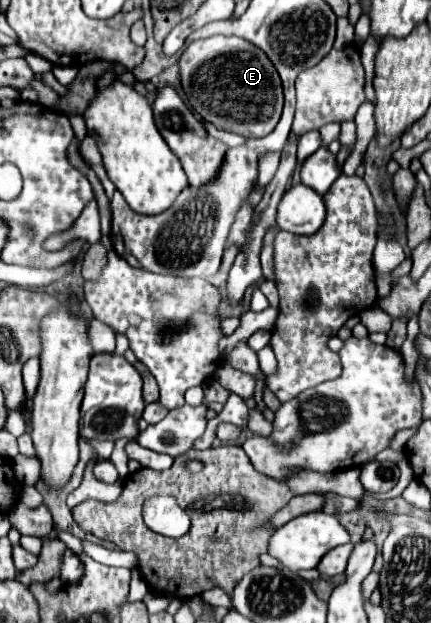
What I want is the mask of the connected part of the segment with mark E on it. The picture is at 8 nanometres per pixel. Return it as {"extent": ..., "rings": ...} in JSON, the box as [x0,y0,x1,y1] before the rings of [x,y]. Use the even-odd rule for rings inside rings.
{"extent":[180,35,282,137],"rings":[[[214,35],[186,45],[180,61],[182,89],[190,107],[222,131],[244,137],[266,137],[282,113],[282,83],[272,61],[246,39]]]}

